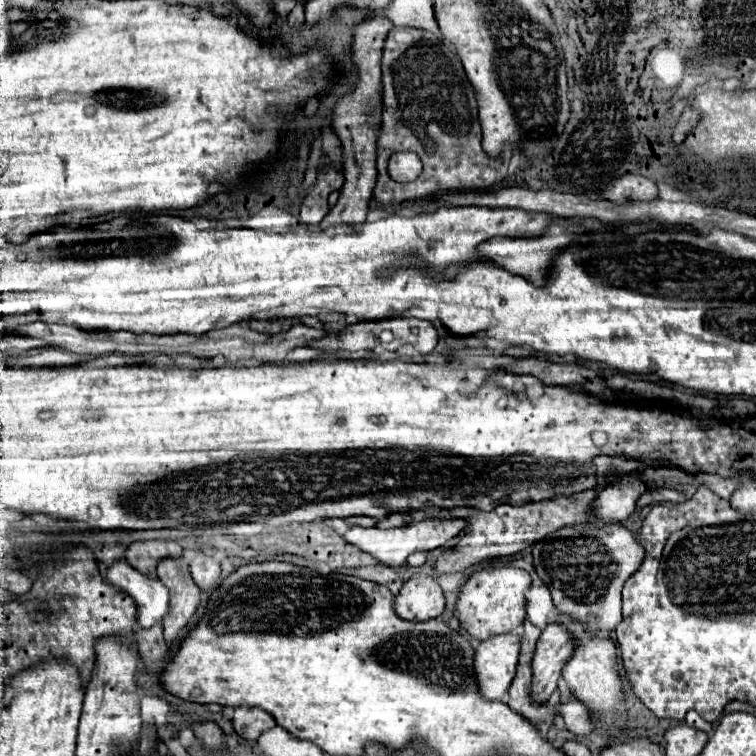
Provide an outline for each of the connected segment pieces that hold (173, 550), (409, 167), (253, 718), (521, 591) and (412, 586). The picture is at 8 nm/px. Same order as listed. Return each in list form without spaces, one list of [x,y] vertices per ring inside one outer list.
[[[137,541],[127,549],[127,563],[147,577],[155,577],[155,567],[163,559],[181,559],[183,549],[175,541]]]
[[[397,151],[389,159],[389,173],[395,181],[413,181],[419,177],[421,169],[421,159],[413,151]]]
[[[237,707],[233,715],[233,727],[237,735],[249,741],[257,741],[265,731],[273,729],[277,723],[271,713],[259,707]]]
[[[501,567],[501,569],[481,569],[469,577],[463,585],[463,591],[457,599],[455,617],[463,623],[467,633],[477,639],[489,639],[501,633],[517,631],[525,617],[525,591],[531,587],[531,577],[527,571],[517,567]]]
[[[413,573],[395,597],[395,611],[407,621],[429,621],[445,609],[445,597],[435,577]]]

